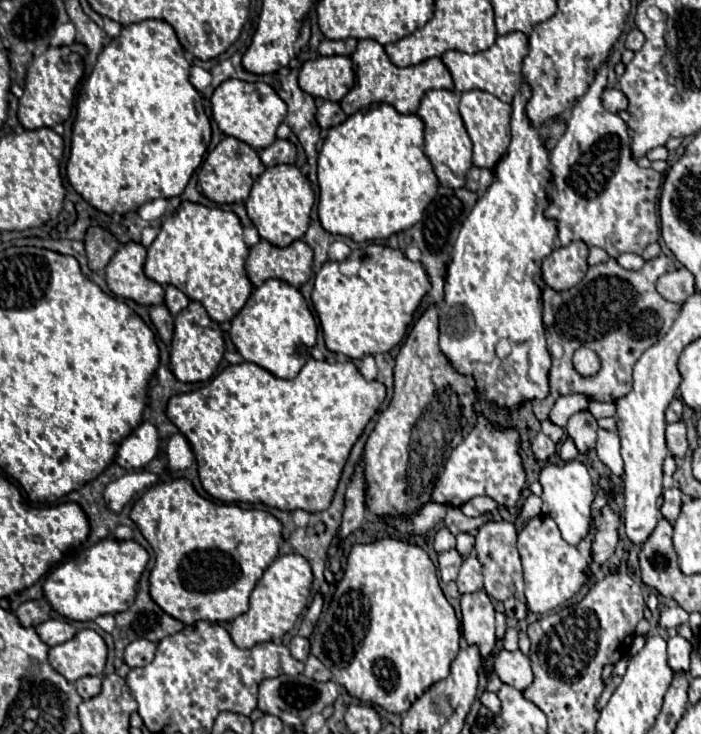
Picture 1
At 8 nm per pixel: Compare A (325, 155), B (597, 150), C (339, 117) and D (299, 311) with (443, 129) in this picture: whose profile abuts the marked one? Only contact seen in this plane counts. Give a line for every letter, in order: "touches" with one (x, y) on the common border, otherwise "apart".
A: touches (423, 149)
B: apart
C: apart
D: apart

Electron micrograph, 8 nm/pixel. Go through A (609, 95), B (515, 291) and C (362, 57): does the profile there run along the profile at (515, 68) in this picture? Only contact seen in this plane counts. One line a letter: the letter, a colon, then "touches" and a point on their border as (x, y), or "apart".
A: apart
B: touches (516, 92)
C: touches (449, 72)

